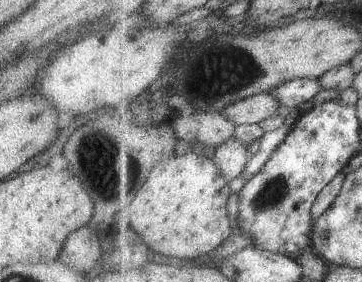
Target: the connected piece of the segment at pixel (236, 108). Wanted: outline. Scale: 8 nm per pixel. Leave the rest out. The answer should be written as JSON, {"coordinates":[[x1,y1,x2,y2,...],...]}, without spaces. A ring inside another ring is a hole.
{"coordinates":[[268,92,250,95,244,100,240,99,224,107,220,113,234,125,260,124,263,120,276,115,279,106,278,99]]}

